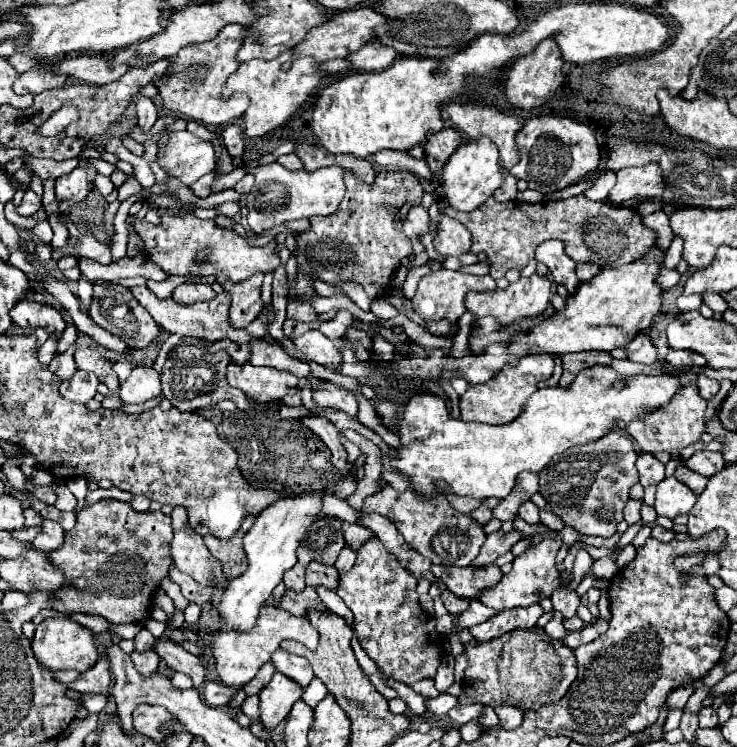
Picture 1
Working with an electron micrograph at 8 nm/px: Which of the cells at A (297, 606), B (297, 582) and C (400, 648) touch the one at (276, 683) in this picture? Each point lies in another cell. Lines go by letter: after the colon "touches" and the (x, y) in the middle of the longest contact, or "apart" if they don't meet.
A: apart
B: apart
C: apart

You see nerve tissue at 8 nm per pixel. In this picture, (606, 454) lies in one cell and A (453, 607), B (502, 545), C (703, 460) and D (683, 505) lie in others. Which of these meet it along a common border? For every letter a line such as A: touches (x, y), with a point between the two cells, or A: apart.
A: apart
B: apart
C: apart
D: apart

